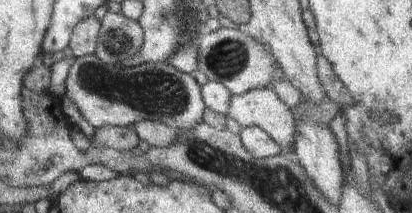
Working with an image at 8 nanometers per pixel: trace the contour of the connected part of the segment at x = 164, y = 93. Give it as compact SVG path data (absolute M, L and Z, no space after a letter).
M96 54L75 58L69 68L65 94L79 113L94 127L130 126L140 121L156 121L172 129L192 129L203 122L205 103L201 86L191 74L185 74L166 62L143 63L134 67L106 65Z

